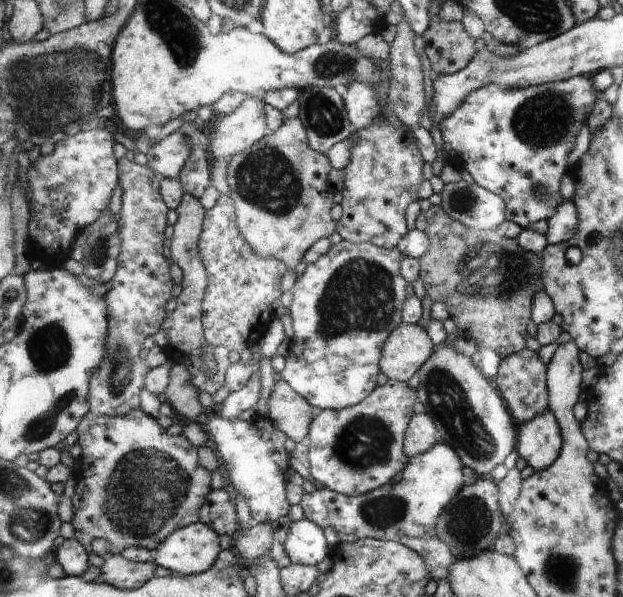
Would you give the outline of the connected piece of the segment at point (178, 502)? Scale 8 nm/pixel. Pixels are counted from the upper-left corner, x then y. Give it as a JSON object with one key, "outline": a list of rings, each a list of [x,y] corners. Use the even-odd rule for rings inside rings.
{"outline":[[[136,410],[128,416],[106,416],[98,418],[88,414],[78,426],[80,444],[84,448],[86,476],[78,476],[78,486],[74,492],[74,518],[72,526],[76,530],[76,540],[80,540],[92,560],[92,566],[104,568],[108,556],[120,556],[126,548],[148,548],[160,550],[166,540],[186,526],[198,524],[200,510],[206,504],[206,496],[214,490],[212,474],[198,464],[198,446],[192,446],[186,436],[170,436],[166,428],[162,428],[156,418],[148,416],[142,410]],[[94,540],[108,542],[106,554],[96,554],[90,546]]]}

